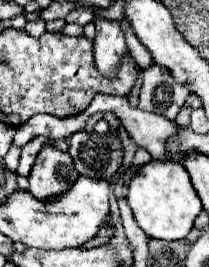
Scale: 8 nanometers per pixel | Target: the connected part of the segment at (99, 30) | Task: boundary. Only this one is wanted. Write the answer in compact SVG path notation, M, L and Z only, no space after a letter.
M94 18L96 24L96 38L94 38L94 58L96 68L104 76L116 76L120 60L126 54L126 40L124 30L120 22L106 20L106 18Z

